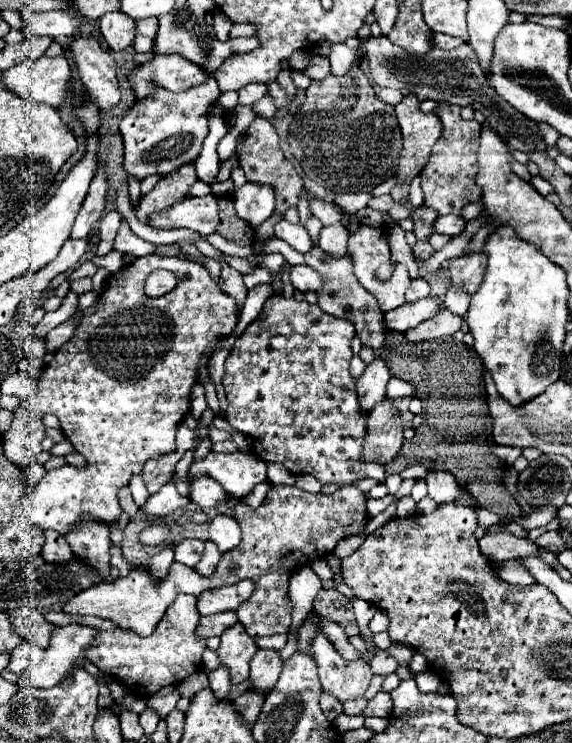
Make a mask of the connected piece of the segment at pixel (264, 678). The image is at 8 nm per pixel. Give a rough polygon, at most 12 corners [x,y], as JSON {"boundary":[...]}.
{"boundary":[[258,649],[250,663],[250,689],[274,689],[282,671],[276,651]]}

